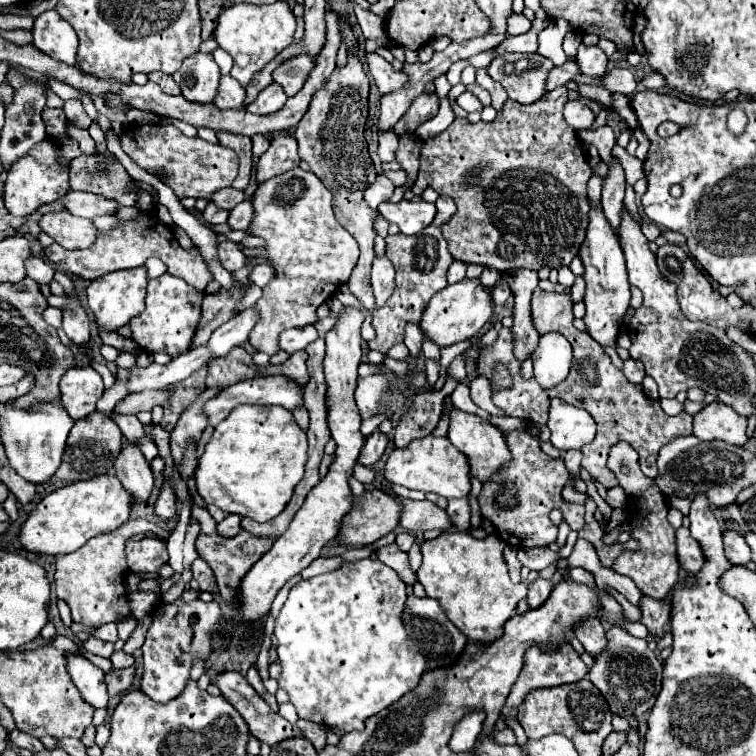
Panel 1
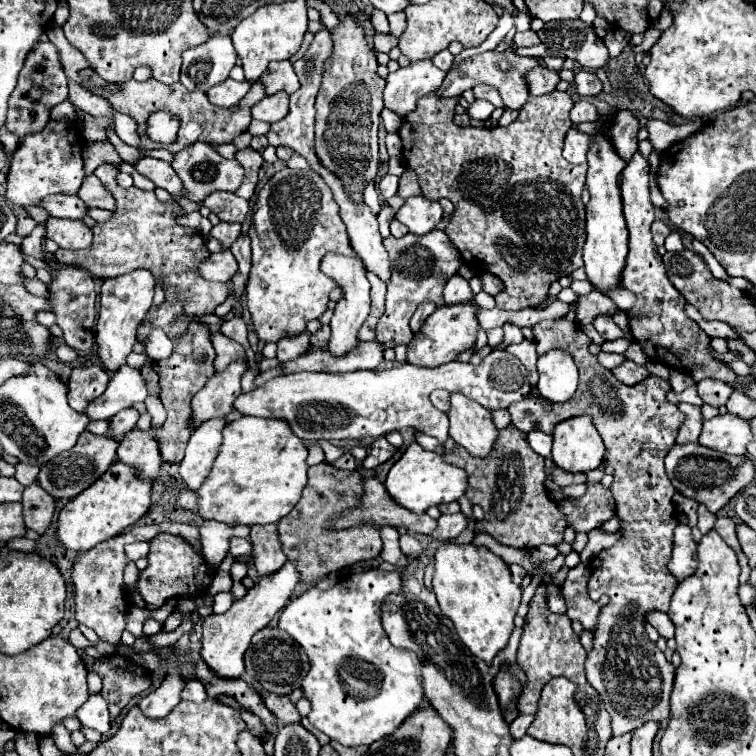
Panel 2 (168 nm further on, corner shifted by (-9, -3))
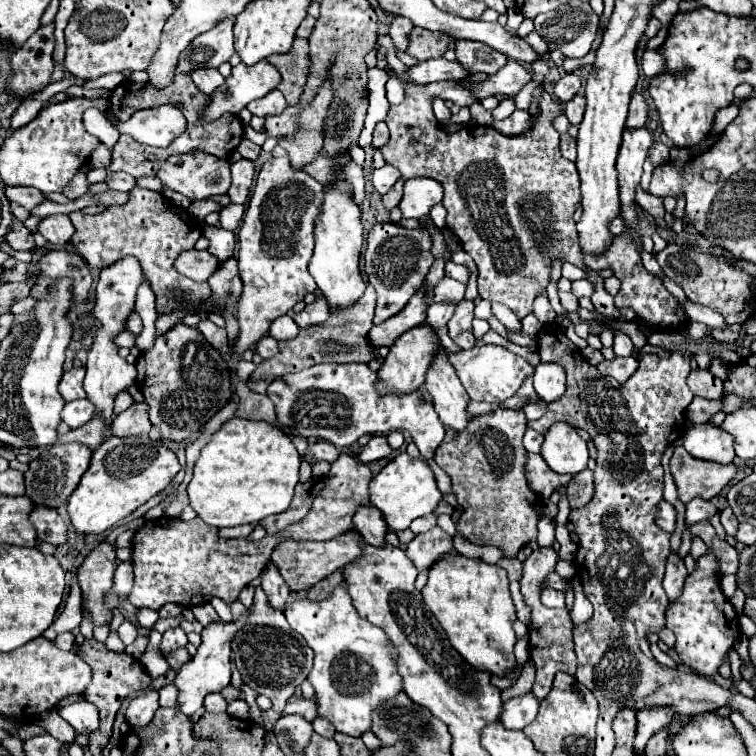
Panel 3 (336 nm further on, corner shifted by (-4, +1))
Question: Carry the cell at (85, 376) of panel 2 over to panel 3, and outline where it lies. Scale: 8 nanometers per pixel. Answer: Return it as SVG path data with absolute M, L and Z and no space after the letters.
M71 368L69 372L63 374L61 384L59 384L59 392L65 398L65 402L73 402L77 398L85 398L85 390L83 390L83 378L85 378L85 368Z

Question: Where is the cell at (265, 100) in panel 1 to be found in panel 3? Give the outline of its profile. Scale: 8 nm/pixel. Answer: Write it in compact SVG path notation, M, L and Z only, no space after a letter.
M271 90L269 94L265 94L263 98L259 100L253 100L247 104L247 110L253 114L253 116L275 116L275 114L281 114L283 110L287 108L287 100L281 92L277 90Z

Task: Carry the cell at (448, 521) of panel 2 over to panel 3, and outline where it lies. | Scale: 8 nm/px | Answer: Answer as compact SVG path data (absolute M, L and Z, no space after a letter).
M439 526L431 528L429 532L417 534L409 546L407 556L415 562L419 570L429 570L433 562L437 562L443 554L453 550L453 538Z

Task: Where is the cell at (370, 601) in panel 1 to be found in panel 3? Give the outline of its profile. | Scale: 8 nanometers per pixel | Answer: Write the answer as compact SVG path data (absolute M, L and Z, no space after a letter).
M345 582L325 600L301 598L287 604L285 618L315 652L315 664L307 680L315 688L317 714L329 720L337 732L353 738L371 730L371 712L403 692L403 678L397 672L397 652L385 630L359 620Z

